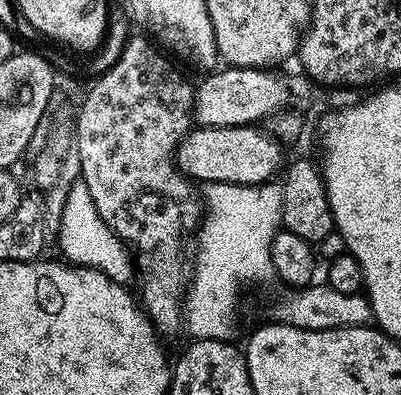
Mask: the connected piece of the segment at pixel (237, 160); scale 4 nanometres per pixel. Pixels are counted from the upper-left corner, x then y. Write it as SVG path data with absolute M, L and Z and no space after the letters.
M257 125L198 126L182 139L172 158L187 178L198 184L219 182L237 186L261 186L281 171L283 143L273 133L266 134Z

